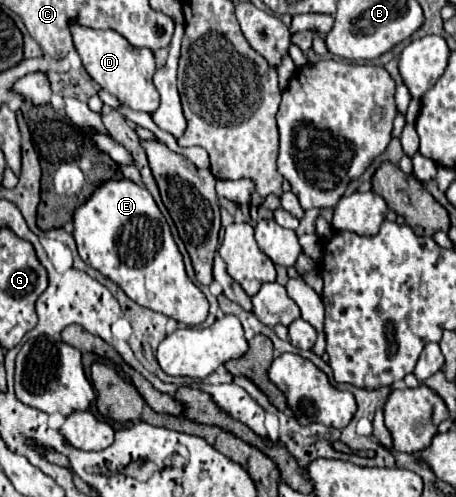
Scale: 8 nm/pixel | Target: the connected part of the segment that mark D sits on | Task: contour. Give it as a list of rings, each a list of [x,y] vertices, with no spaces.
[[[73,24],[71,34],[87,74],[103,90],[113,94],[123,106],[131,110],[153,114],[159,108],[159,92],[153,86],[153,74],[157,68],[155,68],[155,56],[151,50],[133,48],[115,30],[91,30],[91,28]]]

